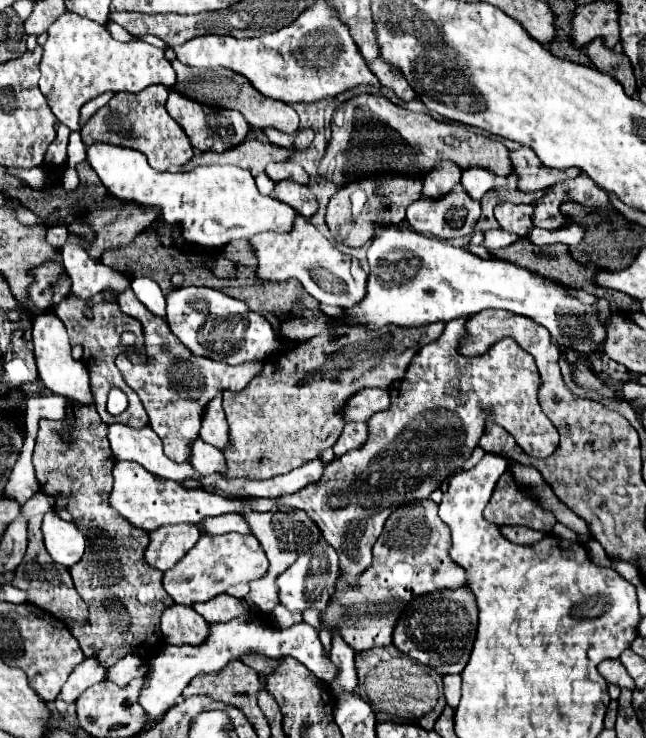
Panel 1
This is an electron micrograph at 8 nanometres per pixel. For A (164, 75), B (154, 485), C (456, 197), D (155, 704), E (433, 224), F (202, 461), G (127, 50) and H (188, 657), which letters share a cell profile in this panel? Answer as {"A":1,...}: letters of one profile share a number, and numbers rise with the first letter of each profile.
{"A":1,"B":2,"C":3,"D":4,"E":3,"F":5,"G":1,"H":4}

